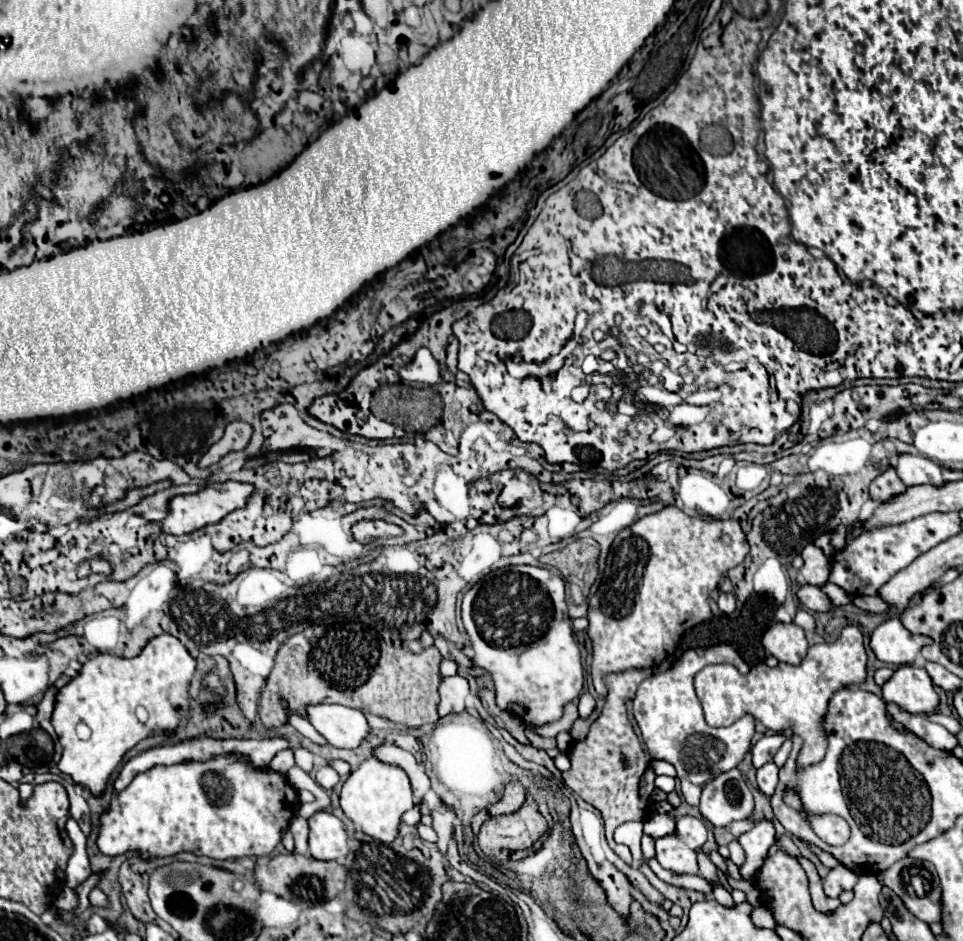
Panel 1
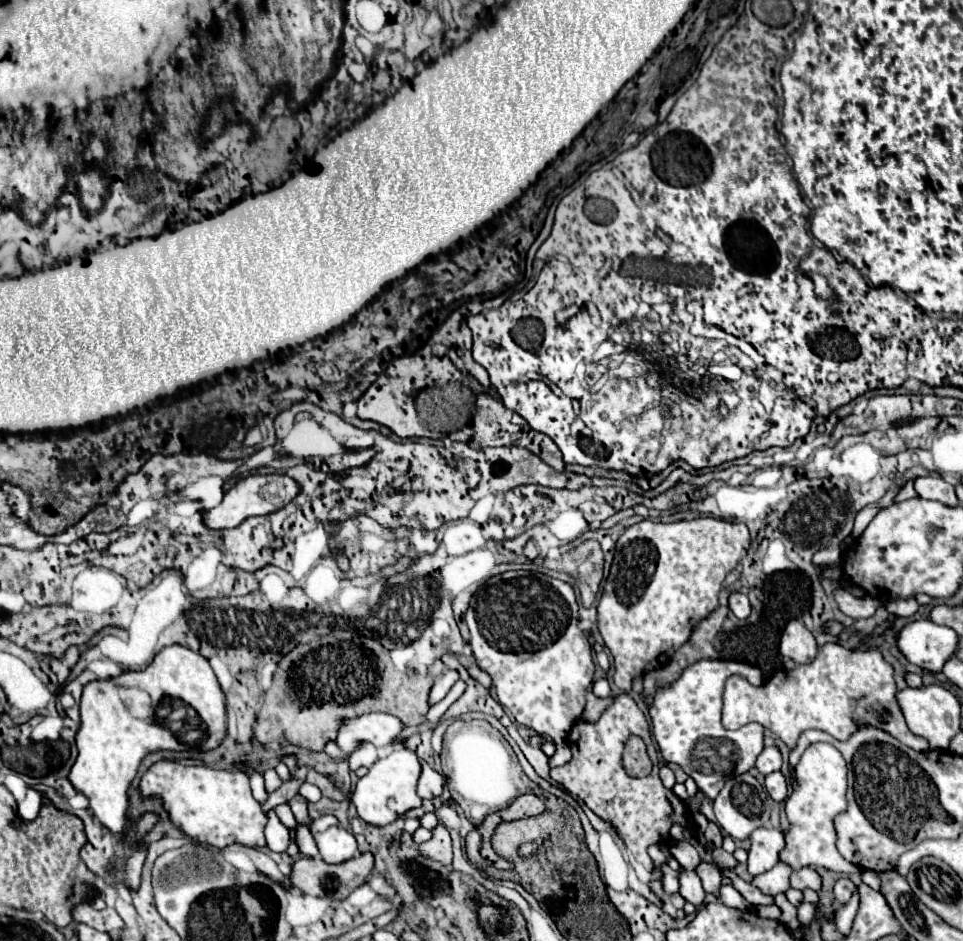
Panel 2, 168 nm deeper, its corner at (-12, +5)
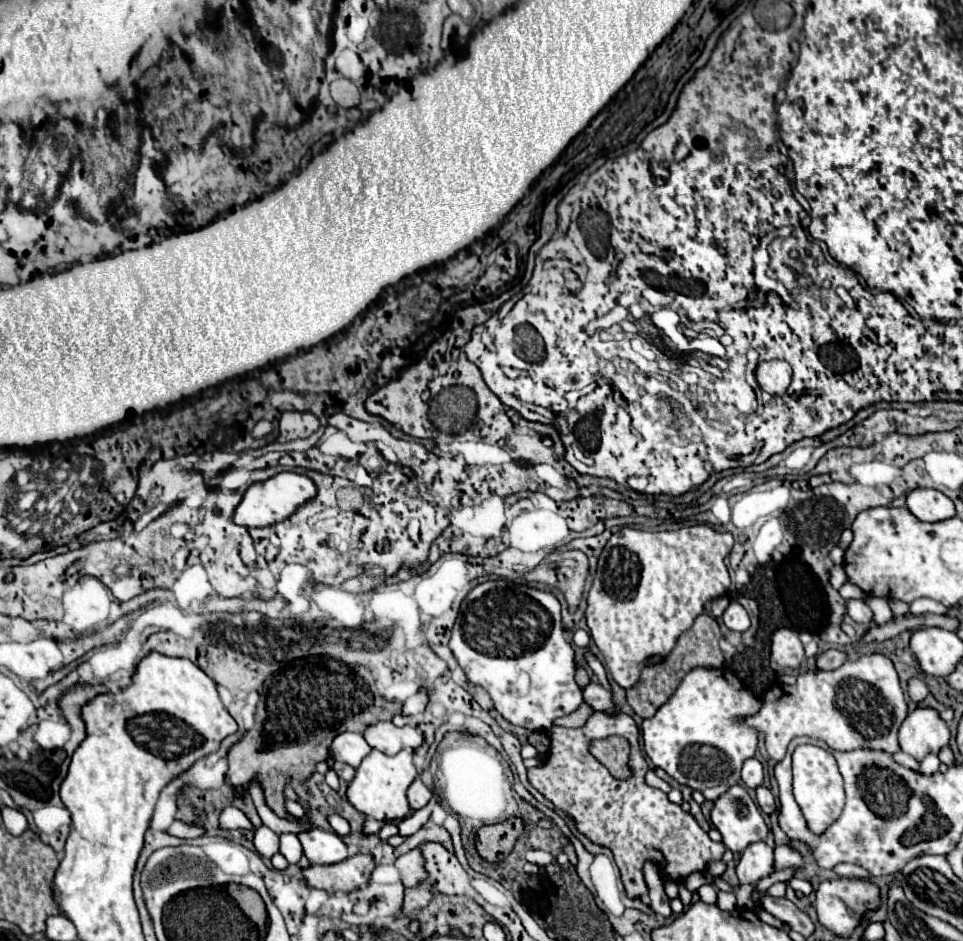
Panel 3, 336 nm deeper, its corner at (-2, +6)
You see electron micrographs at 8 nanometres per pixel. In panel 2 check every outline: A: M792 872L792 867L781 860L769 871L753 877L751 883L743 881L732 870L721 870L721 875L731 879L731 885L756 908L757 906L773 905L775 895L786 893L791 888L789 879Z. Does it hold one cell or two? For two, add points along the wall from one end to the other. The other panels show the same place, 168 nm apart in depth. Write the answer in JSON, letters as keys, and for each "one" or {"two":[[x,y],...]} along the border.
{"A":{"two":[[750,884],[753,884],[764,893],[773,896]]}}

